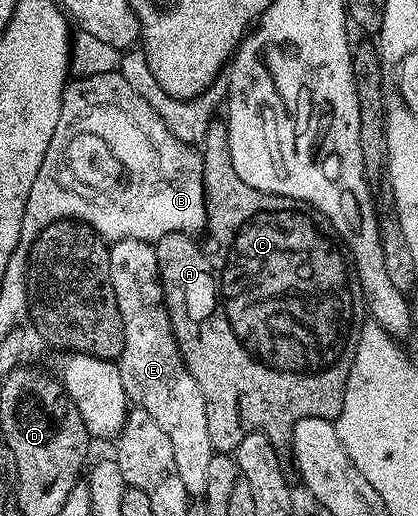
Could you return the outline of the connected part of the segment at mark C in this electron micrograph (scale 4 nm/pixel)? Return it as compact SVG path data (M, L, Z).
M211 120L200 142L200 152L206 189L228 189L226 195L214 193L214 199L222 199L224 207L220 213L212 213L222 217L214 217L210 222L232 229L226 237L220 237L222 241L218 239L218 247L238 245L238 251L230 253L230 259L234 259L234 271L224 271L226 261L230 259L220 257L214 259L212 265L216 263L220 267L220 277L232 277L232 287L236 287L236 313L232 313L232 319L224 319L224 311L212 303L214 333L204 335L212 339L204 343L180 343L178 349L192 379L200 383L200 395L204 395L208 415L208 439L212 439L212 447L217 452L230 453L247 431L265 433L271 441L278 443L295 423L305 417L319 417L325 421L341 418L342 393L346 390L358 340L368 317L368 306L362 296L362 284L349 248L343 244L333 222L327 220L325 214L304 200L248 187L248 183L236 175L225 120Z

